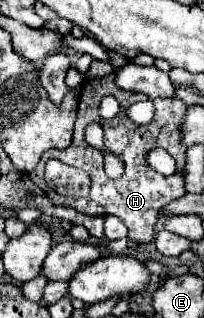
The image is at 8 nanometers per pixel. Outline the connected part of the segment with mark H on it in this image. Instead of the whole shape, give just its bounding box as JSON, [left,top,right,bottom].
[30,75,188,243]

